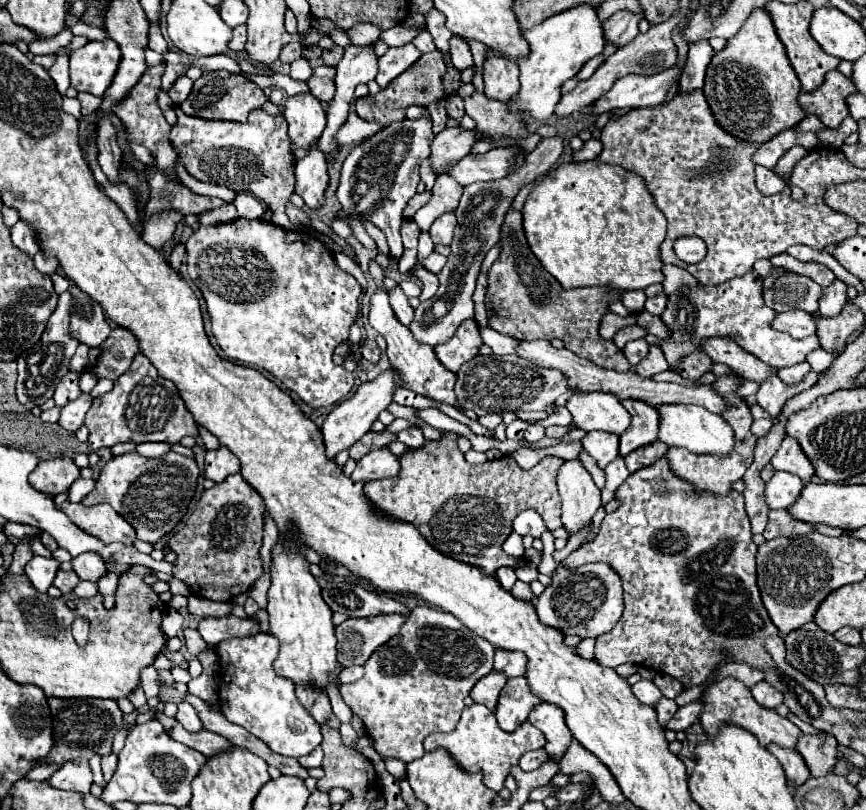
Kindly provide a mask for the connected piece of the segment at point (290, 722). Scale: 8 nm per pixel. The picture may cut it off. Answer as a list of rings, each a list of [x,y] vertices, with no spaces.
[[[271,633],[235,637],[219,643],[219,707],[229,721],[245,727],[275,753],[299,759],[321,745],[321,727],[297,703],[295,685],[289,679],[275,675],[273,661],[277,659],[277,653],[279,641]]]

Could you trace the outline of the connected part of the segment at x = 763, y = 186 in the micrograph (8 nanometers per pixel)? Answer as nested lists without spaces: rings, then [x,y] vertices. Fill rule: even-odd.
[[[757,165],[755,167],[755,173],[757,173],[757,189],[763,193],[763,195],[777,195],[777,193],[781,193],[783,189],[785,189],[785,179],[779,175],[779,173],[775,173],[775,171],[771,171],[771,169],[765,169],[765,167],[761,167],[761,165]]]

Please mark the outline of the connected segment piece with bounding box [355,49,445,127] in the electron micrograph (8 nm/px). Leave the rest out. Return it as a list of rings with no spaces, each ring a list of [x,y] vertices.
[[[437,49],[433,53],[425,53],[425,55],[419,57],[415,67],[409,67],[403,75],[399,75],[399,79],[389,83],[389,87],[385,91],[381,91],[377,97],[357,99],[357,109],[355,111],[361,119],[373,121],[373,123],[383,123],[383,127],[387,127],[395,121],[403,121],[405,111],[407,111],[409,105],[429,105],[429,103],[445,99],[443,71],[445,71],[443,55]]]

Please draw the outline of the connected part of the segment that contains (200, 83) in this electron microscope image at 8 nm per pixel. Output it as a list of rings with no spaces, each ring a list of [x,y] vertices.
[[[221,69],[221,71],[203,73],[195,81],[191,95],[181,103],[181,107],[187,115],[195,115],[195,117],[203,117],[203,119],[221,119],[221,121],[243,123],[247,119],[247,115],[253,109],[259,109],[265,101],[267,101],[265,91],[259,85],[255,85],[247,75],[229,73],[229,71]]]

